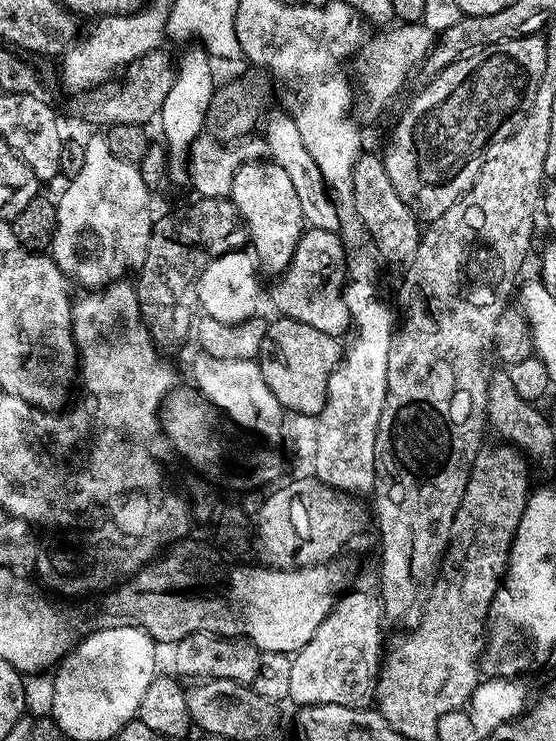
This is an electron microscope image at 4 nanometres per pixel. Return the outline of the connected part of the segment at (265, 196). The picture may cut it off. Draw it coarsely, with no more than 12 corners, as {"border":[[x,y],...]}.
{"border":[[275,162],[244,163],[230,199],[259,267],[283,273],[306,231]]}

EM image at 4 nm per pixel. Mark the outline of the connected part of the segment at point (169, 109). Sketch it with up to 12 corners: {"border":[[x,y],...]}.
{"border":[[200,46],[178,60],[162,102],[173,169],[183,169],[205,131],[218,91]]}

